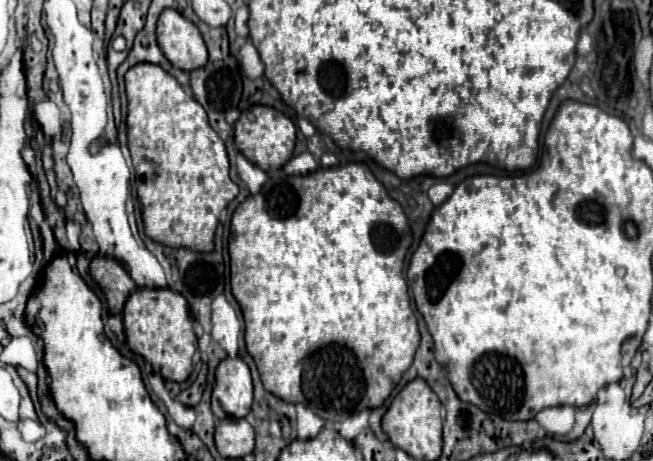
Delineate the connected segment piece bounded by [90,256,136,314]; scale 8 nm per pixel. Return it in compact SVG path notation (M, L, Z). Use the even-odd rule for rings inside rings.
M96 256L90 264L90 274L100 284L102 292L108 300L110 314L120 314L126 298L136 290L136 284L128 276L124 266L114 258Z

